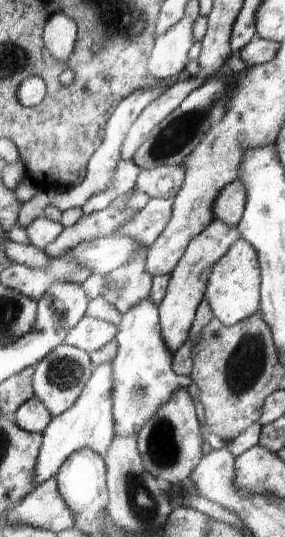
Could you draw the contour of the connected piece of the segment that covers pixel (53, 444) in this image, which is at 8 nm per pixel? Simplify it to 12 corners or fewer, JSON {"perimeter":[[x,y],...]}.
{"perimeter":[[96,366],[74,406],[42,433],[37,484],[115,435],[114,368]]}

